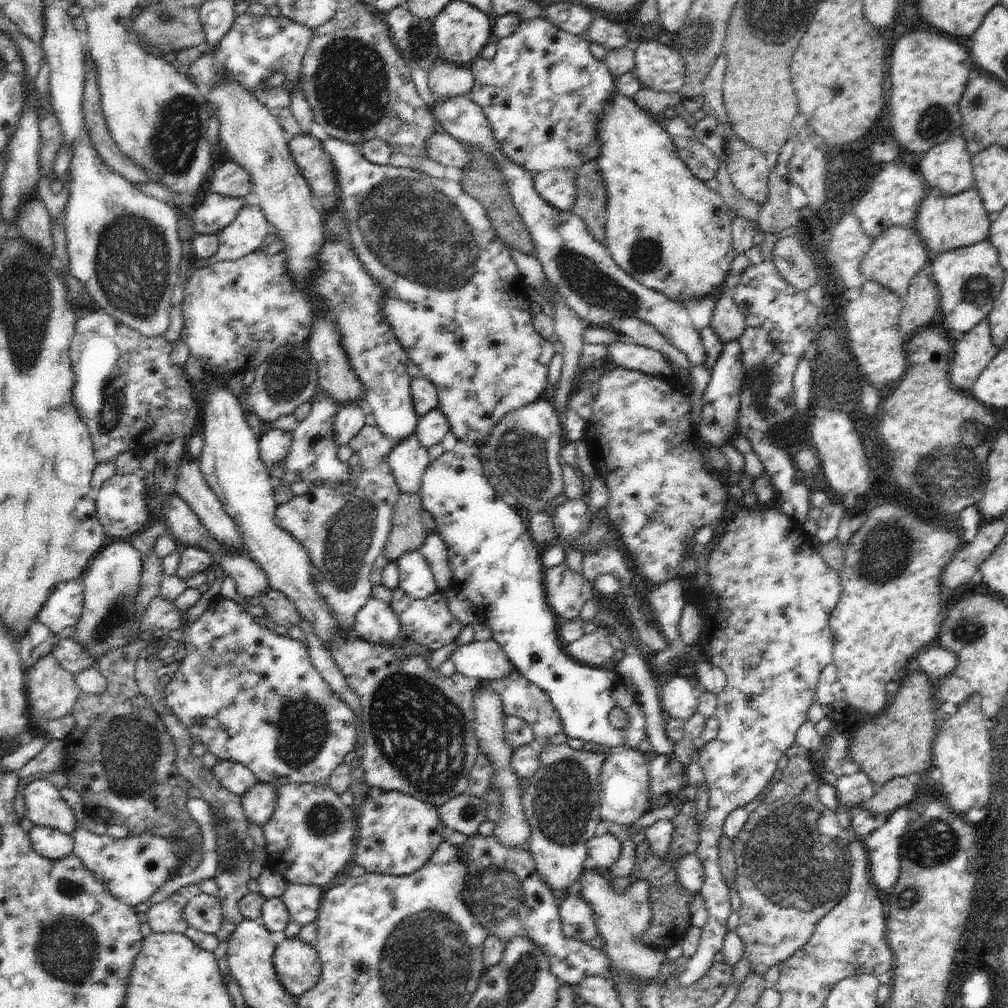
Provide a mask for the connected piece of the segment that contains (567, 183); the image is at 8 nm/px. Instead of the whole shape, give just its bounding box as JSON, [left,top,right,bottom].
[533,168,577,212]

